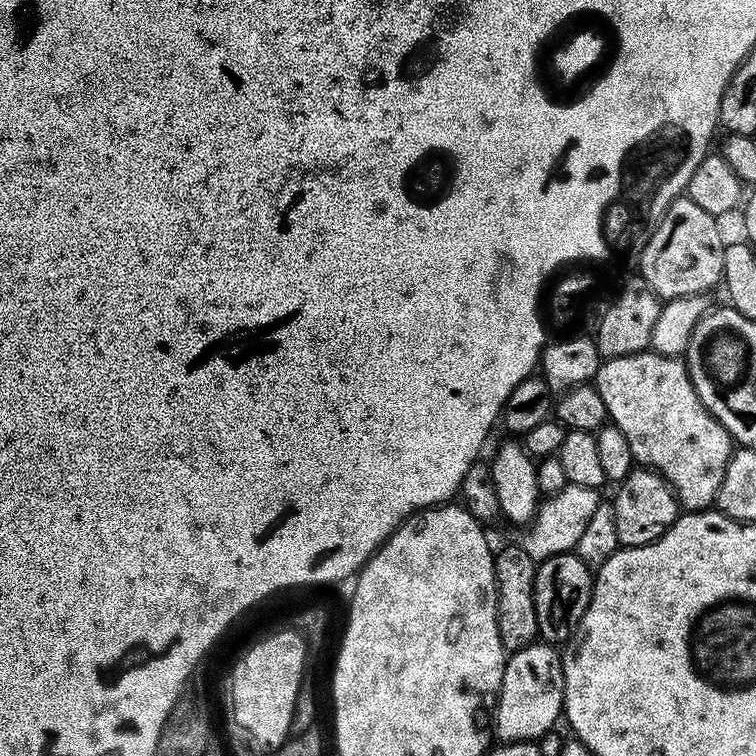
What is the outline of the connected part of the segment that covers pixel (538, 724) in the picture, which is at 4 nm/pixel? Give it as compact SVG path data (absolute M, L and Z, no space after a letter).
M537 642L511 653L504 662L504 673L499 693L494 700L495 704L496 732L494 728L494 736L497 741L530 740L536 742L547 732L553 731L557 727L556 719L561 719L564 710L564 662L561 653L547 642Z

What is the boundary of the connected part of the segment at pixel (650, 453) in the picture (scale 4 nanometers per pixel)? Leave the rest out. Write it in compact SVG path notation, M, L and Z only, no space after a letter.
M655 350L605 359L594 385L605 403L607 419L626 434L633 461L660 473L675 492L681 509L711 509L732 457L734 441L698 398L687 363Z

